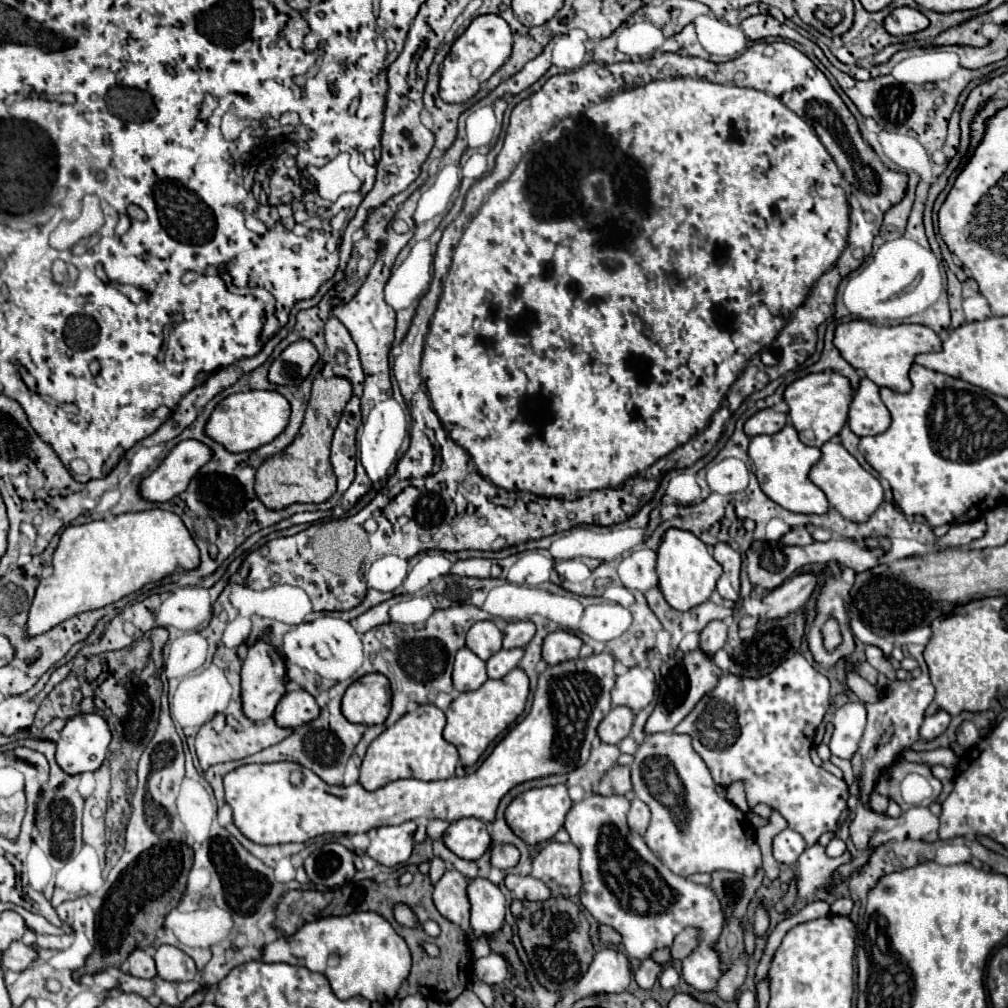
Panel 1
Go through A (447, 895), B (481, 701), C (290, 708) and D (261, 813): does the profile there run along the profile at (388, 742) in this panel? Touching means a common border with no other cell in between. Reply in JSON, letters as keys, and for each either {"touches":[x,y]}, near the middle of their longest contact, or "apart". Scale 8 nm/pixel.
{"A":"apart","B":{"touches":[448,741]},"C":"apart","D":{"touches":[400,779]}}

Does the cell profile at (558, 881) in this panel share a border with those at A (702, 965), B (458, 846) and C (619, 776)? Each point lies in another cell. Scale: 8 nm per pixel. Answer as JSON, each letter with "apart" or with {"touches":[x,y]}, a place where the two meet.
{"A":{"touches":[578,866]},"B":"apart","C":"apart"}

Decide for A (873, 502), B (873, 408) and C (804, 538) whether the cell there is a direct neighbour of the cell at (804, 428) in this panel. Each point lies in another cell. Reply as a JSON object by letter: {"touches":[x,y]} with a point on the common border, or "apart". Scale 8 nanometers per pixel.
{"A":{"touches":[827,441]},"B":{"touches":[849,406]},"C":"apart"}

